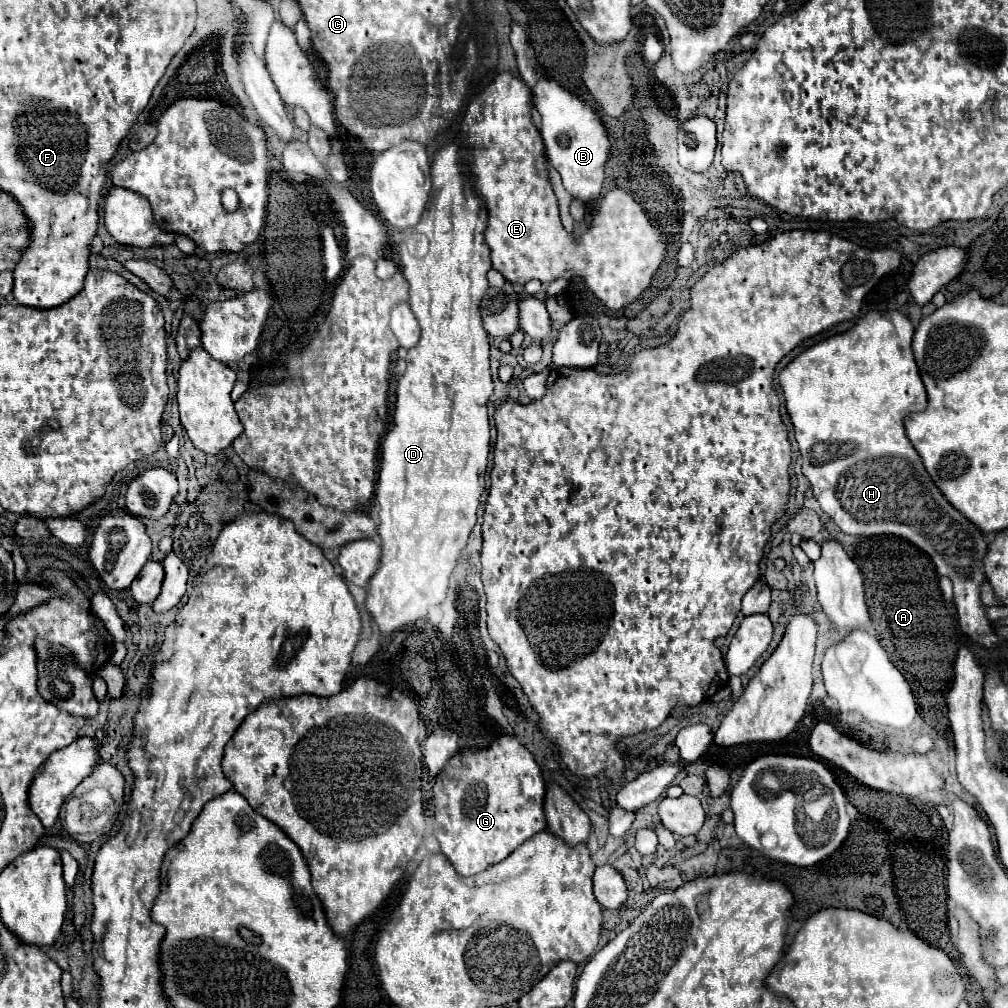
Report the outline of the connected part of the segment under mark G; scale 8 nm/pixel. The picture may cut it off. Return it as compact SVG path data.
M501 736L489 748L483 750L461 750L455 754L443 772L435 778L433 786L433 836L441 844L441 852L453 864L461 876L473 876L483 872L487 866L505 860L525 840L547 828L545 812L545 780L543 772L525 746L515 736Z

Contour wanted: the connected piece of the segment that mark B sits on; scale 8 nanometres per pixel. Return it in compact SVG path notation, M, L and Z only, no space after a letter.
M549 77L540 79L533 88L533 104L541 114L541 136L545 142L547 158L553 168L561 174L565 190L583 202L595 200L601 194L605 180L605 162L609 154L609 138L599 116L575 94L563 90Z

